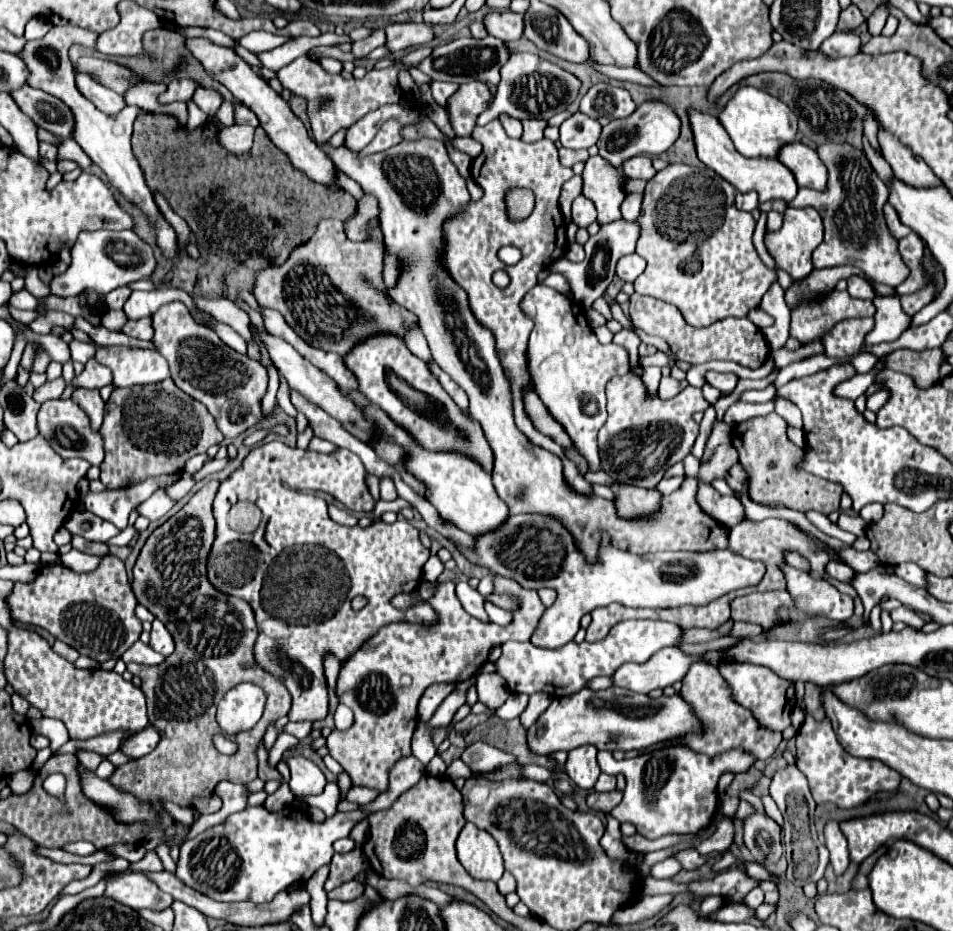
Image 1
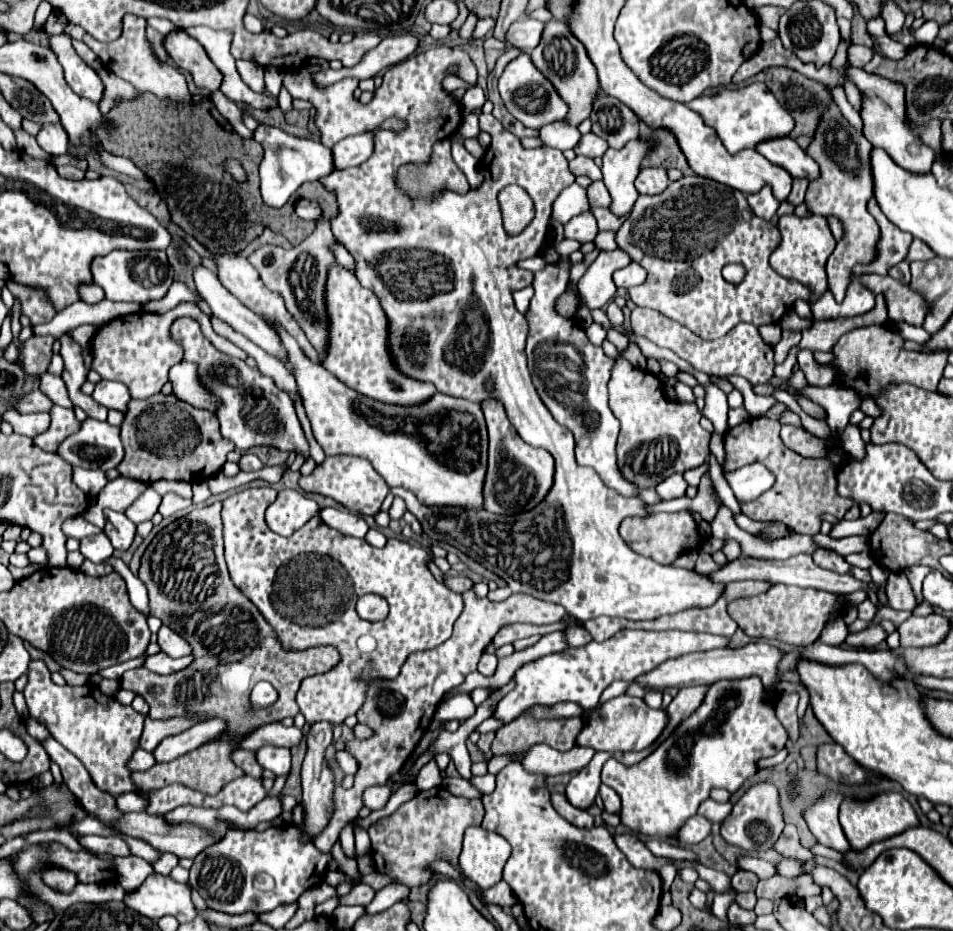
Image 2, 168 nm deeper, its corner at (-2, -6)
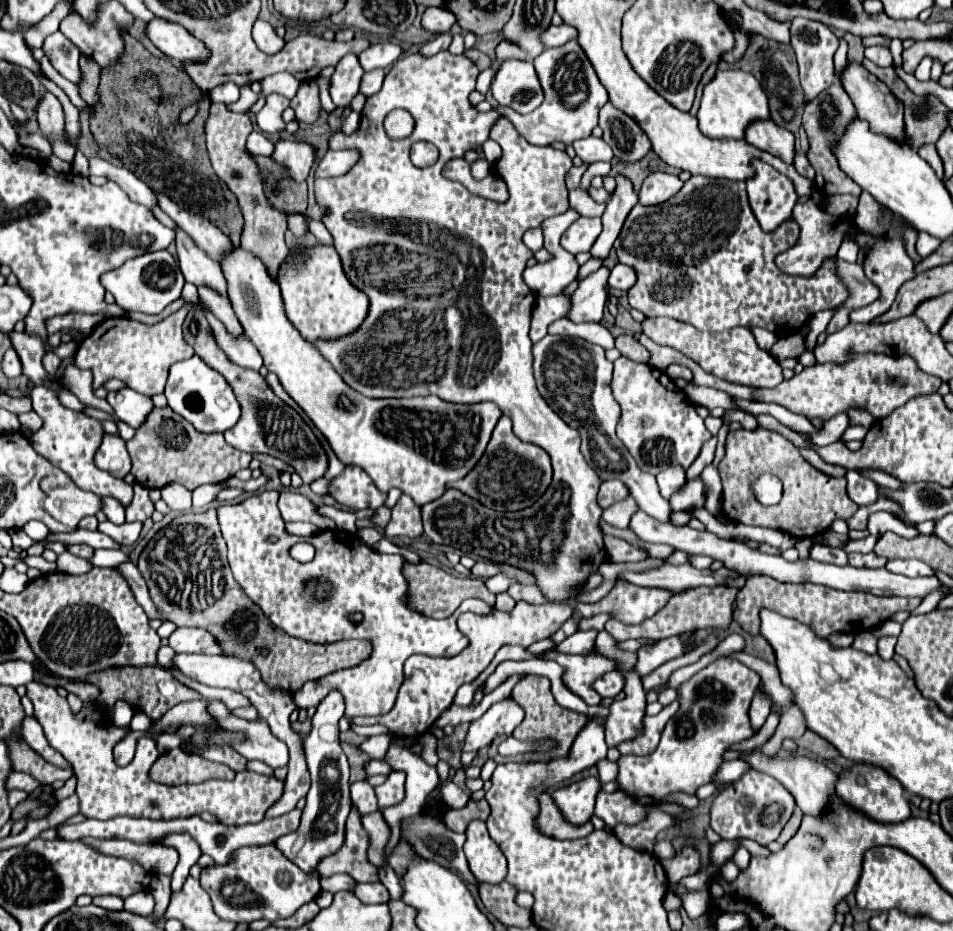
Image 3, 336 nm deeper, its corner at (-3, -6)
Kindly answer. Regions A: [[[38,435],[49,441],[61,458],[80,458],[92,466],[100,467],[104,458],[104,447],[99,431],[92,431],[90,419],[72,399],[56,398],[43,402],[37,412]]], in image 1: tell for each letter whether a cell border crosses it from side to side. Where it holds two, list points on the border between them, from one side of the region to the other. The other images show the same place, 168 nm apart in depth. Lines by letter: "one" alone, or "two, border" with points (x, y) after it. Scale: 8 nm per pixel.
A: one

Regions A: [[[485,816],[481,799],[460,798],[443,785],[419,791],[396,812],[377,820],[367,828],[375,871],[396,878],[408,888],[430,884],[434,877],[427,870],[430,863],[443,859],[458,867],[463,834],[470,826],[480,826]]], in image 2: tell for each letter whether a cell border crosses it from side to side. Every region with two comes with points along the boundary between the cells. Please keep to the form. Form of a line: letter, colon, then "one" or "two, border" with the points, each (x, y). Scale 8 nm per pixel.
A: one

